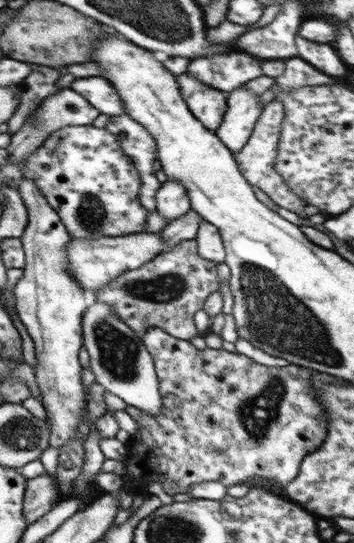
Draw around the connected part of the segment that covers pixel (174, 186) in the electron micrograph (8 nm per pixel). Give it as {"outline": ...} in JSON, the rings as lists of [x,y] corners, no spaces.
{"outline":[[[166,181],[157,189],[156,195],[156,211],[171,222],[191,210],[188,194],[185,192],[184,186],[177,181]]]}

